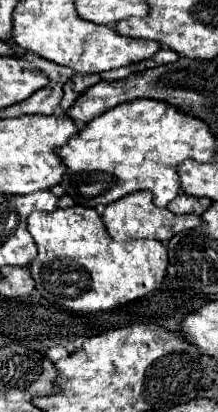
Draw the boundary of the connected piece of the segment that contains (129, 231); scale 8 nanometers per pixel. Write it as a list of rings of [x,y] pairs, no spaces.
[[[144,190],[144,192],[134,192],[126,198],[120,198],[118,202],[106,206],[104,214],[102,214],[102,220],[104,220],[104,226],[108,230],[108,234],[114,238],[114,240],[136,240],[136,238],[156,238],[160,242],[166,242],[170,240],[174,234],[182,232],[182,230],[188,230],[188,228],[194,228],[202,222],[200,216],[196,214],[172,214],[168,208],[158,208],[152,204],[152,196]]]

